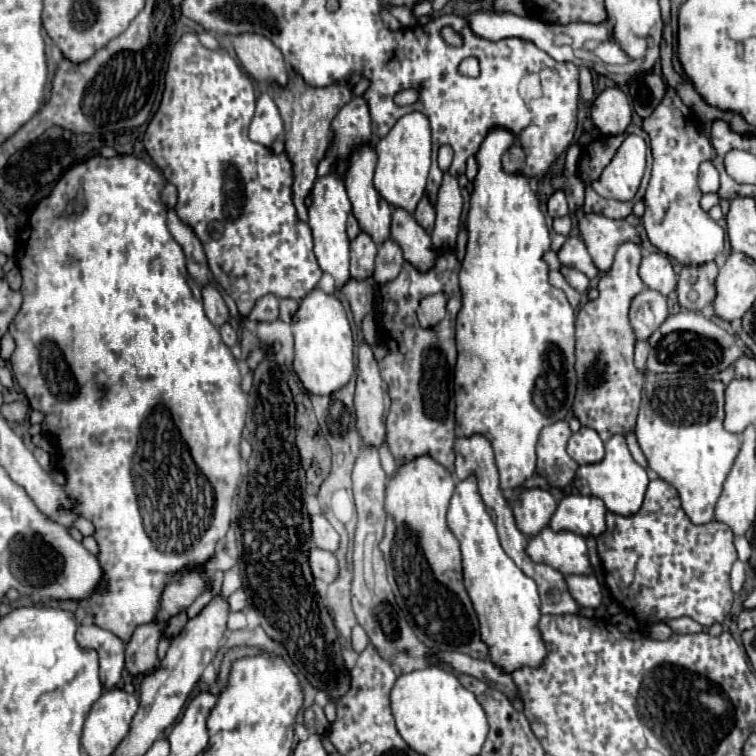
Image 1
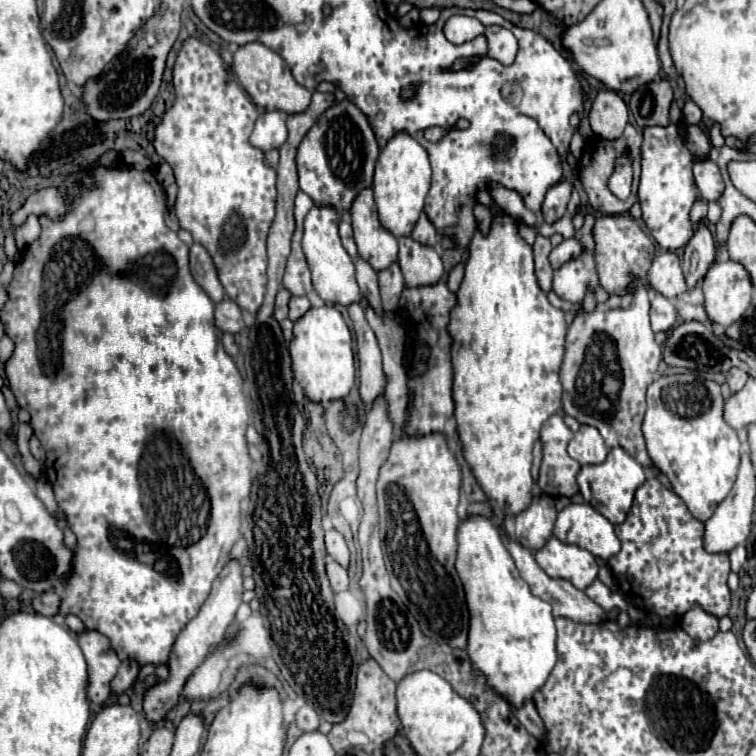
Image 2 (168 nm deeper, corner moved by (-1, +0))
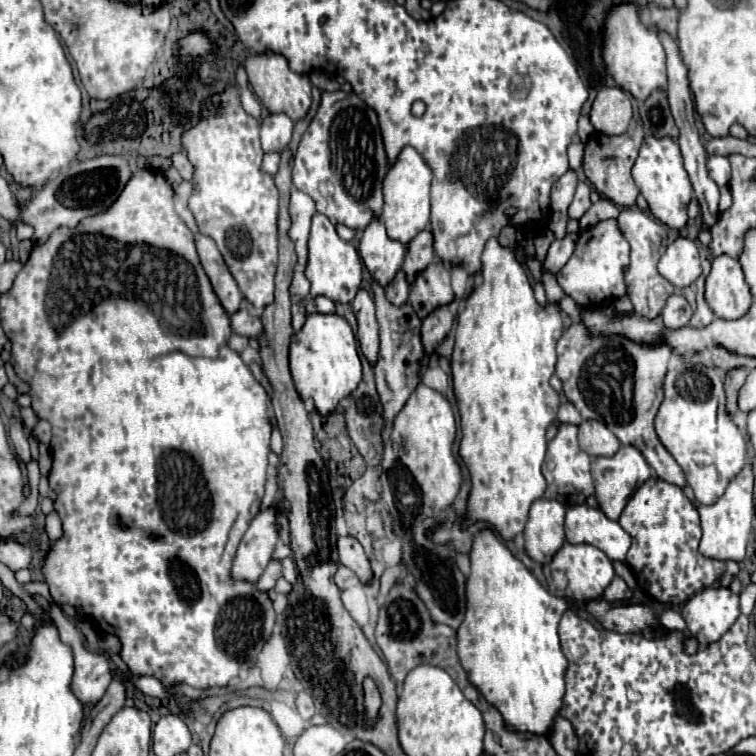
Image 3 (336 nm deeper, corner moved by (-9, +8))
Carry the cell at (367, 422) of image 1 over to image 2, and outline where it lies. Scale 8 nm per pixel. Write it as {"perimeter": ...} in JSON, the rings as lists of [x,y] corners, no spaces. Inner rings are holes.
{"perimeter":[[[359,304],[349,306],[349,318],[353,322],[357,338],[357,360],[359,360],[359,392],[365,404],[373,402],[385,390],[385,372],[381,366],[381,350],[375,332],[365,320],[365,312]]]}

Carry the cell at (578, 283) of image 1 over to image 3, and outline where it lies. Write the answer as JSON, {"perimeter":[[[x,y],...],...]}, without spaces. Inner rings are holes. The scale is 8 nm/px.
{"perimeter":[[[615,220],[599,222],[593,228],[581,230],[577,246],[569,262],[557,272],[557,280],[567,296],[571,296],[579,306],[591,308],[603,302],[611,302],[625,294],[623,270],[629,264],[629,242],[623,238]]]}

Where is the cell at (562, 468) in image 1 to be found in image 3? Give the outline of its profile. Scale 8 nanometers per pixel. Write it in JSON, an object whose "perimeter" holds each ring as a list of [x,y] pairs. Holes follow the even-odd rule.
{"perimeter":[[[557,424],[557,436],[547,446],[547,456],[543,464],[543,476],[547,480],[545,498],[557,500],[565,506],[573,506],[577,502],[585,502],[593,494],[593,480],[589,474],[591,458],[577,444],[577,426],[573,424]]]}

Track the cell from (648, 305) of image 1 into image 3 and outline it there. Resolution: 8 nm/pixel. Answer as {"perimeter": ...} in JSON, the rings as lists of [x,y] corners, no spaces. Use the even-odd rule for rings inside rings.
{"perimeter":[[[673,294],[669,296],[669,300],[665,302],[665,308],[661,312],[661,318],[663,318],[663,324],[669,328],[669,330],[675,330],[675,328],[683,328],[687,326],[689,318],[691,318],[691,306],[687,304],[687,300],[681,296],[681,294]]]}

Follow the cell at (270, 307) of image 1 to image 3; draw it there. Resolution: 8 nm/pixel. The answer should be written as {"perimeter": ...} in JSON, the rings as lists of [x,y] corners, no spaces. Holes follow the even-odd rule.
{"perimeter":[[[297,266],[297,268],[295,268],[295,274],[293,274],[293,282],[291,282],[291,286],[289,286],[291,302],[293,302],[293,304],[301,304],[303,298],[309,294],[309,286],[311,286],[311,284],[309,284],[309,280],[307,280],[303,268]]]}

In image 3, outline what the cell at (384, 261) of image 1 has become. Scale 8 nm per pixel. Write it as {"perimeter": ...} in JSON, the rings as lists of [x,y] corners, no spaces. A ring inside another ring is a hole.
{"perimeter":[[[399,270],[395,274],[395,278],[391,280],[391,284],[385,288],[385,294],[387,294],[387,300],[395,306],[401,306],[407,302],[407,296],[409,296],[409,282],[407,282],[407,276],[403,270]]]}

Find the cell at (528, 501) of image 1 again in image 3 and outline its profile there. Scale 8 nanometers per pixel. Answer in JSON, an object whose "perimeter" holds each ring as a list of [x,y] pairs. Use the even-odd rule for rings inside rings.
{"perimeter":[[[539,498],[531,504],[525,524],[525,550],[535,562],[549,562],[565,542],[565,506],[557,500]]]}

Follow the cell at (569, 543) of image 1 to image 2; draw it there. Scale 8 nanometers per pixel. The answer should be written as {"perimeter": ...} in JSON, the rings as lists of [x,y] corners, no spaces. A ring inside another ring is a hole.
{"perimeter":[[[555,536],[535,552],[535,560],[547,576],[569,580],[579,590],[591,586],[599,572],[599,564],[591,552],[579,546],[563,544]]]}

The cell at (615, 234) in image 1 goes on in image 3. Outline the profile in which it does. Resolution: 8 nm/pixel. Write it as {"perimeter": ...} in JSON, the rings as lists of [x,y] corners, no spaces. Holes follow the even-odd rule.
{"perimeter":[[[623,208],[619,218],[619,228],[625,236],[625,240],[631,244],[631,262],[629,268],[625,268],[625,284],[627,284],[627,296],[633,302],[635,312],[641,318],[653,320],[661,314],[661,308],[665,306],[667,296],[673,294],[673,284],[669,284],[659,272],[657,272],[657,262],[661,258],[661,252],[667,244],[667,230],[661,222],[657,222],[655,218],[647,216],[645,212],[641,212],[639,208]]]}

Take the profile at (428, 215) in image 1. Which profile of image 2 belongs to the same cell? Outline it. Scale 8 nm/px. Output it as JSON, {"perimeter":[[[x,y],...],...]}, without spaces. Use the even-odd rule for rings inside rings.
{"perimeter":[[[425,214],[419,216],[417,226],[411,232],[411,238],[423,246],[435,246],[437,244],[437,230],[433,228],[433,224],[427,220]]]}

